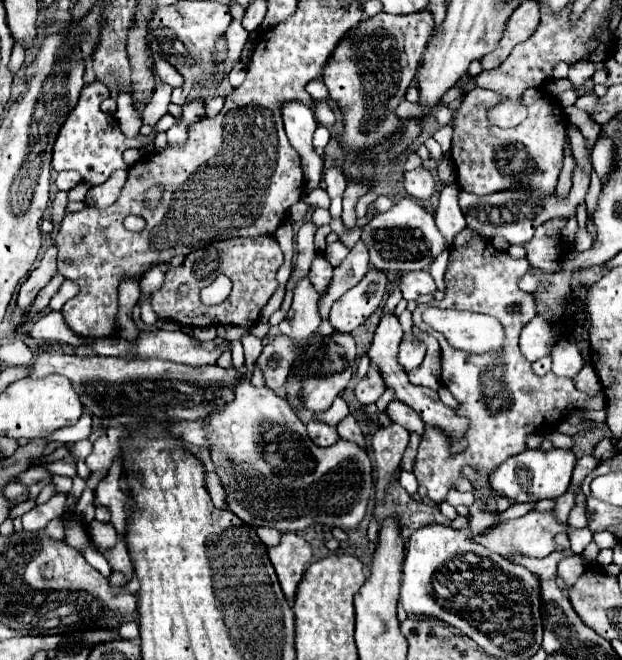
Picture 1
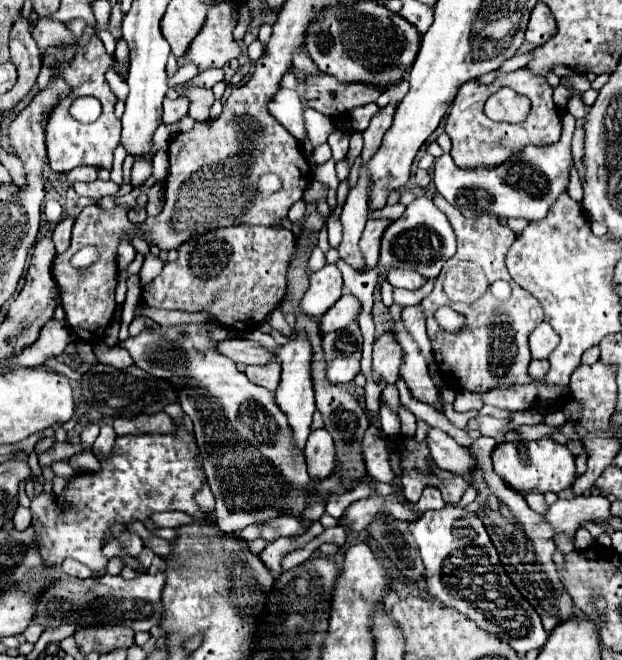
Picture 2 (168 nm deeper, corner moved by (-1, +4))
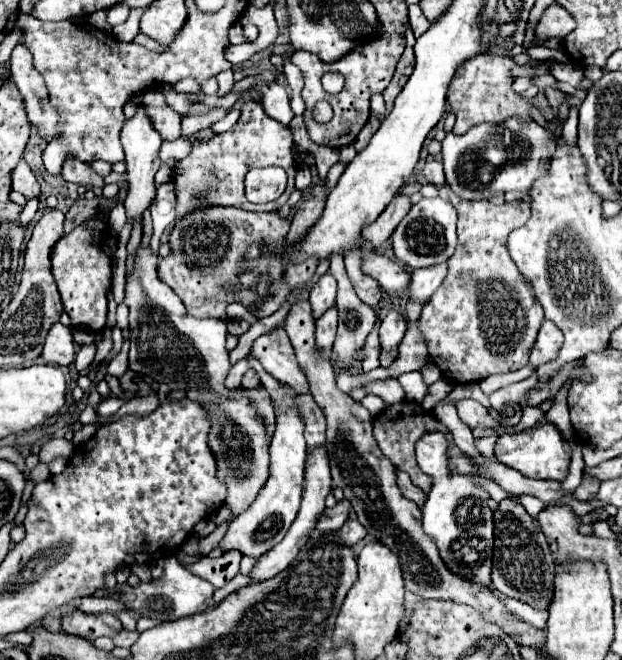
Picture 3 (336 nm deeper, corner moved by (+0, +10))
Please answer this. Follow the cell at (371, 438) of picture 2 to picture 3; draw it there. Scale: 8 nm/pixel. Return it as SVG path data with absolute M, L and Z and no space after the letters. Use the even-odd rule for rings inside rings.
M398 471L398 485L400 485L400 489L402 489L402 493L408 497L408 499L412 499L418 507L424 507L424 503L426 503L426 493L420 489L420 487L416 487L412 481L410 481L410 477L404 473L404 471Z

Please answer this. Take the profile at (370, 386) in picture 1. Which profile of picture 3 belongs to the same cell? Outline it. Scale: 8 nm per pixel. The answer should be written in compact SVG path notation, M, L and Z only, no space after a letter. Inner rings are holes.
M390 311L380 325L382 351L396 351L406 333L406 315L402 311Z

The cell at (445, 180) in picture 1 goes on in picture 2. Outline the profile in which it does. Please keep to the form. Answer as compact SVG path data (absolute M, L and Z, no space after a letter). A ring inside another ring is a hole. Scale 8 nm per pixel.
M568 112L561 116L561 139L551 147L525 147L519 155L513 155L503 167L495 167L495 171L461 171L455 167L449 153L443 153L435 159L433 165L433 183L437 191L455 205L465 217L493 213L495 217L505 219L525 219L529 223L541 221L553 203L569 183L569 168L572 164L572 137L576 128L576 119Z

